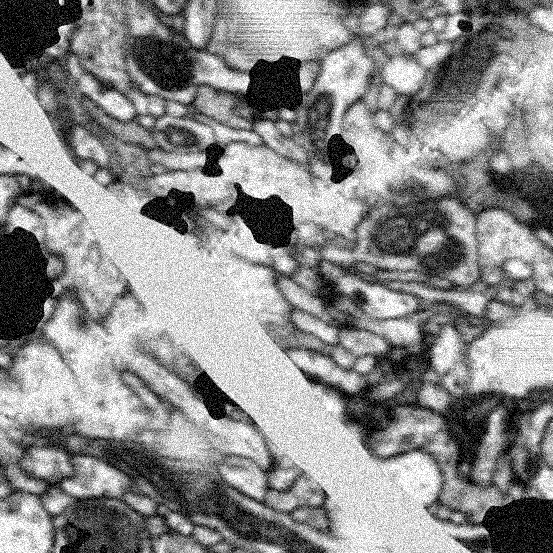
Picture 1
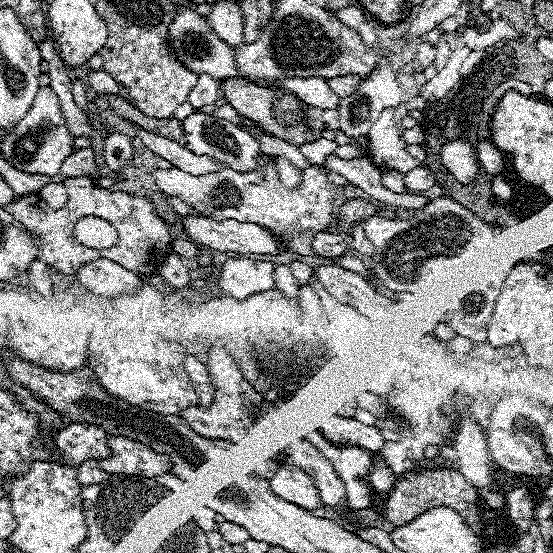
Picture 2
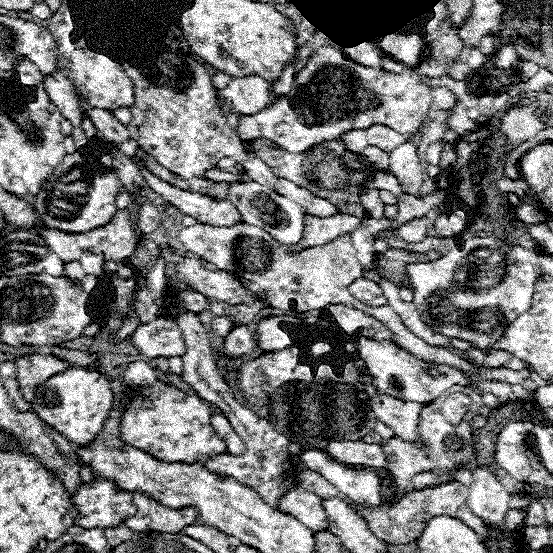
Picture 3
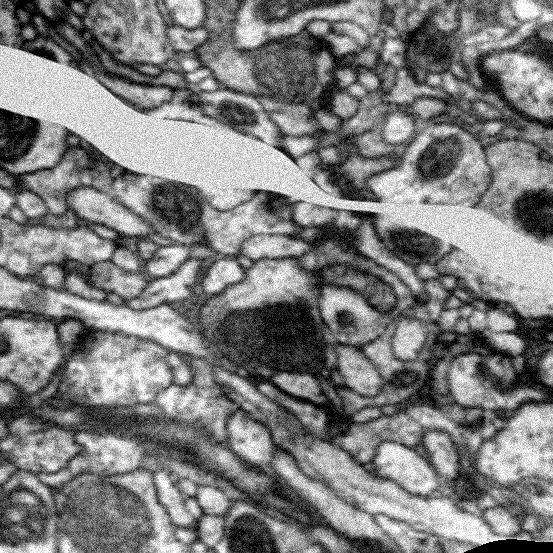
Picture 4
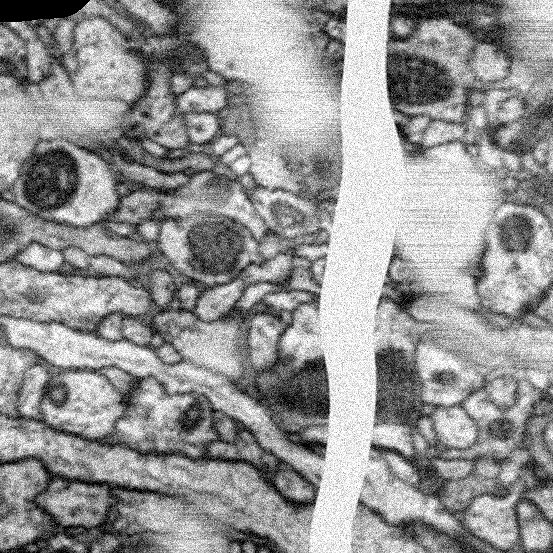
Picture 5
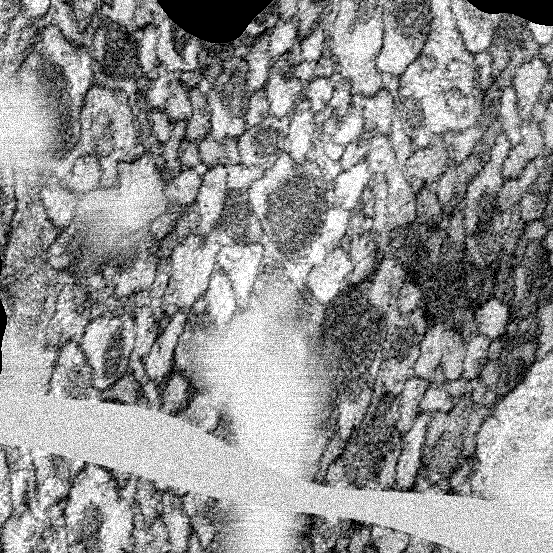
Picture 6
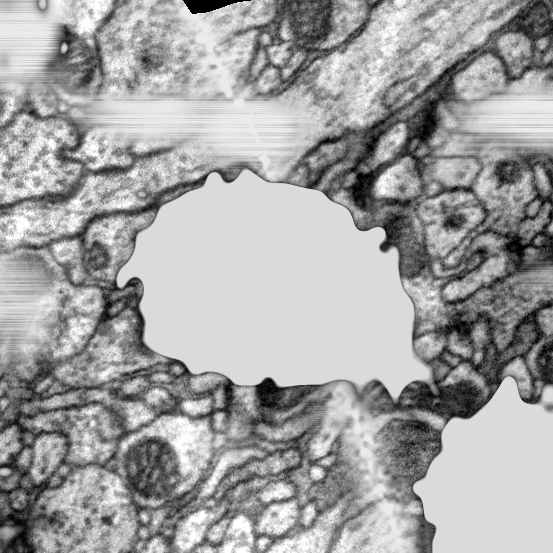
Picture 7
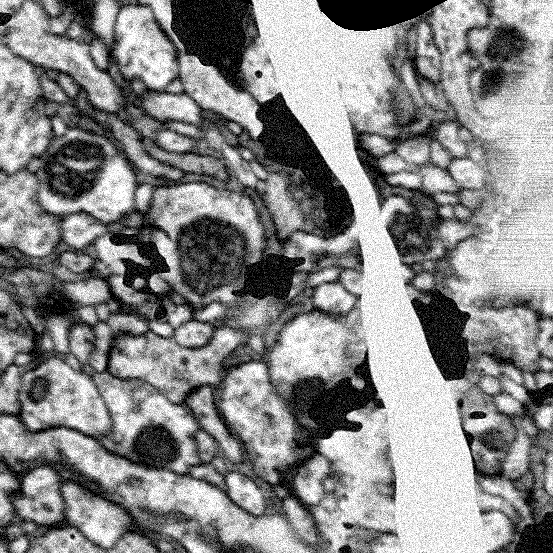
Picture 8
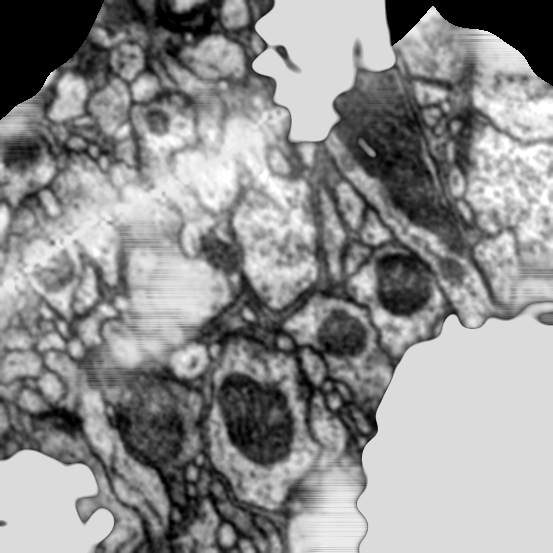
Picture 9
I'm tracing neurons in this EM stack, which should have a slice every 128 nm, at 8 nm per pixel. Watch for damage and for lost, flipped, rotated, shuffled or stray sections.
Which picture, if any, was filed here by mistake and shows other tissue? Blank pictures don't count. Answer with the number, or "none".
6

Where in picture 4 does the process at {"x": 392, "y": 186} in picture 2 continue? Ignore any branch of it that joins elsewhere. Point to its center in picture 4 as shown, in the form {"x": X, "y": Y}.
{"x": 295, "y": 146}

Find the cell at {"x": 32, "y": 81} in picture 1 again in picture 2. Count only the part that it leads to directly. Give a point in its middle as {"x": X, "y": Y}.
{"x": 39, "y": 144}

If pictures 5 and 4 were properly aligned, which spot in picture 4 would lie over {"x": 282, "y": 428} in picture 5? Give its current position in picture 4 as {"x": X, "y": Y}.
{"x": 239, "y": 367}

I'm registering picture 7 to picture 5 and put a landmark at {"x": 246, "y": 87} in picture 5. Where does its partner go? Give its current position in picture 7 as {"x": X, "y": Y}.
{"x": 340, "y": 519}

